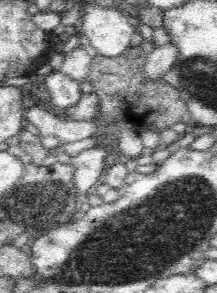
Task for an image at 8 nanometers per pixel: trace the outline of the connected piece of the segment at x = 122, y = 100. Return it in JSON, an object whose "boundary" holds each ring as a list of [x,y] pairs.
{"boundary":[[[153,36],[145,38],[141,44],[129,48],[118,58],[93,57],[88,75],[81,81],[93,88],[93,94],[99,101],[98,146],[107,154],[115,153],[119,148],[119,128],[117,123],[127,123],[133,131],[140,133],[151,130],[159,135],[171,129],[175,124],[182,123],[192,127],[192,120],[187,105],[181,100],[179,91],[167,84],[162,78],[151,80],[145,78],[145,62],[152,51],[155,51]]]}

